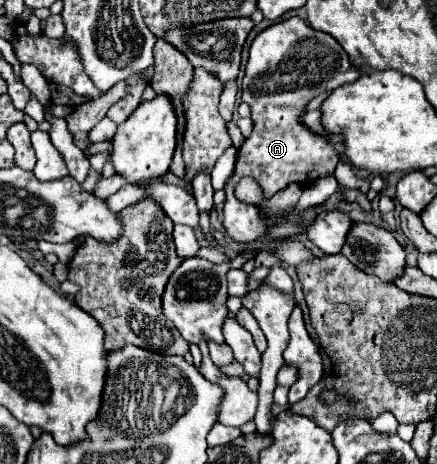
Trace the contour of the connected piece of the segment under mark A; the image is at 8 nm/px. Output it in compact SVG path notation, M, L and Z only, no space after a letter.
M300 17L274 23L256 35L250 45L250 59L242 83L242 101L252 109L254 131L240 147L234 175L224 187L226 203L222 225L234 241L250 243L266 231L258 205L248 205L234 195L234 187L242 177L252 177L262 187L264 199L270 199L292 181L308 185L308 181L314 181L320 173L334 173L340 153L336 147L330 147L326 139L320 143L320 135L308 131L298 117L312 97L330 91L330 81L356 81L358 77L360 73L350 65L340 43L328 33L312 29Z

